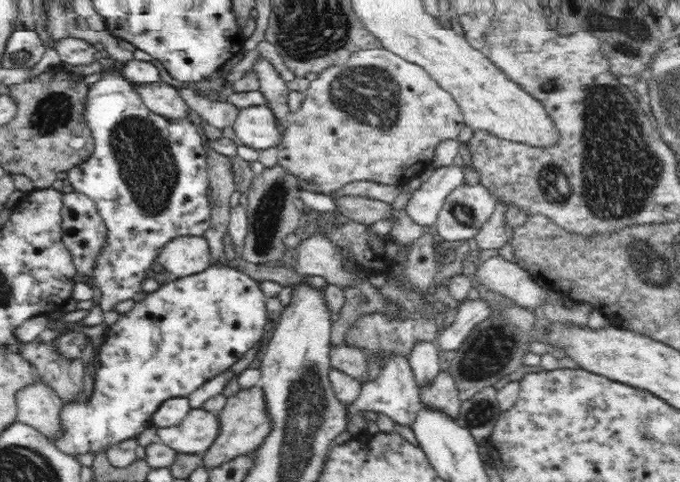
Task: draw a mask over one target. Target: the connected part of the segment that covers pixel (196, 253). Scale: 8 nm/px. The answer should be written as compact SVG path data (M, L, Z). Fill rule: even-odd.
M184 236L166 244L156 263L177 279L207 270L210 262L209 244L204 238Z

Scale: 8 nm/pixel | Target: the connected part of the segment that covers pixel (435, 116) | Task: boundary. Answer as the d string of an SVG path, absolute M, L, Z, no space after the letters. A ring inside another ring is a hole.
M384 48L357 50L342 66L329 66L327 69L321 70L318 73L318 78L311 81L304 94L305 99L302 101L300 109L288 113L285 122L286 128L284 128L282 137L276 147L277 162L298 179L298 186L301 190L308 192L329 195L342 189L345 184L357 180L374 181L380 184L402 182L404 176L406 176L404 170L408 166L414 166L412 160L416 160L416 156L420 158L420 154L422 154L422 164L428 164L434 158L434 150L436 150L438 142L442 142L444 138L456 138L458 140L458 134L462 132L462 128L466 128L460 107L450 93L436 84L436 81L433 81L432 77L421 66L413 62L406 62L397 54L392 54L392 52Z

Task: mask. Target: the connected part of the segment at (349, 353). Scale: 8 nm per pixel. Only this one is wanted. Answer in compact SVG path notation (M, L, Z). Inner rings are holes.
M344 343L331 345L329 359L331 368L353 376L360 384L368 382L367 358L364 351L344 345Z

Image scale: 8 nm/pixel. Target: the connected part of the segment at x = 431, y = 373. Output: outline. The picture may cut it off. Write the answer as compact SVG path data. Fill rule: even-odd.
M420 341L411 350L408 363L414 371L418 389L436 379L436 375L441 371L439 354L441 353L434 341Z

